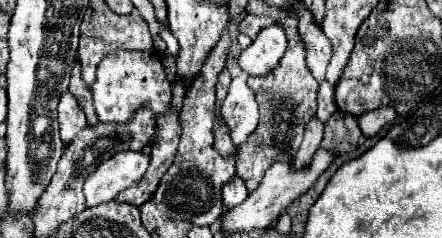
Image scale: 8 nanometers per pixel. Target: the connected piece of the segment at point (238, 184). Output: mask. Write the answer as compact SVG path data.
M231 177L231 181L223 185L223 205L227 209L233 209L235 205L239 205L245 197L247 197L247 187L239 177Z

